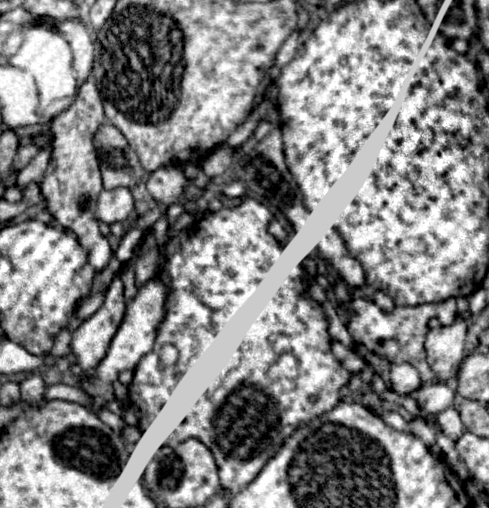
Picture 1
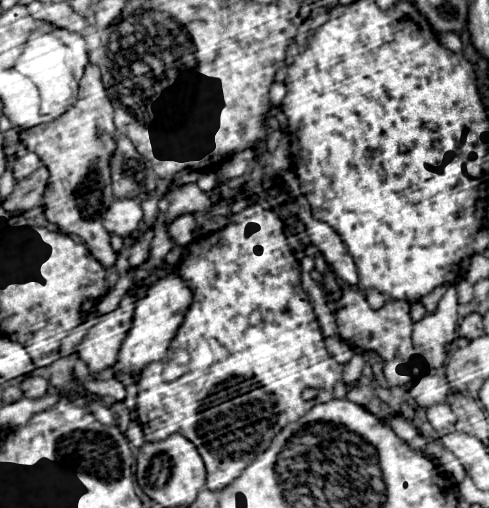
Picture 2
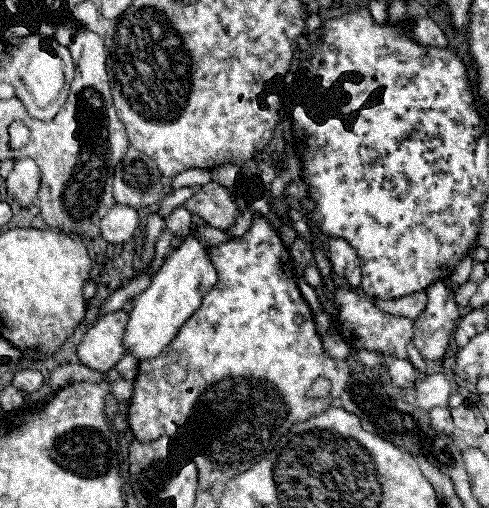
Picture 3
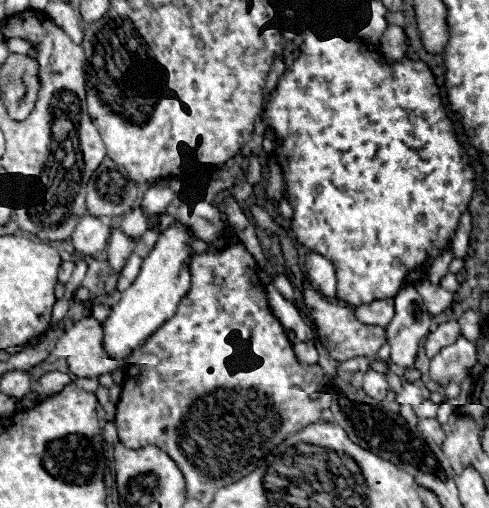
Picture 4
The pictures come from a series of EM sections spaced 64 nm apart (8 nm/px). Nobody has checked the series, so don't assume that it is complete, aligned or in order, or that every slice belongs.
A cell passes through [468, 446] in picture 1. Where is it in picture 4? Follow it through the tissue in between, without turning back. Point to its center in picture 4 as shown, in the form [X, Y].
[476, 503]

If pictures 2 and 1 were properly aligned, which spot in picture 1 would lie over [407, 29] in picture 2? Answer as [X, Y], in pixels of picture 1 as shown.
[405, 28]

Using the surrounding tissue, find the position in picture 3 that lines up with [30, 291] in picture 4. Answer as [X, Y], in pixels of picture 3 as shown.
[57, 284]

